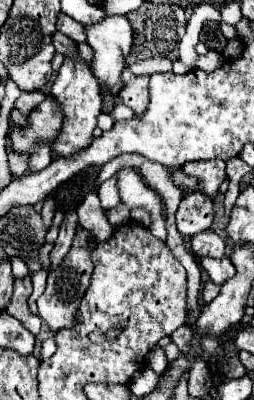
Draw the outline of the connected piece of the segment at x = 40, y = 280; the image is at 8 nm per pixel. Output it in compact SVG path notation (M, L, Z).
M40 270L38 273L33 274L32 276L32 285L33 291L28 299L28 306L33 314L38 313L38 308L36 300L42 295L46 288L46 281L48 277L48 272Z

